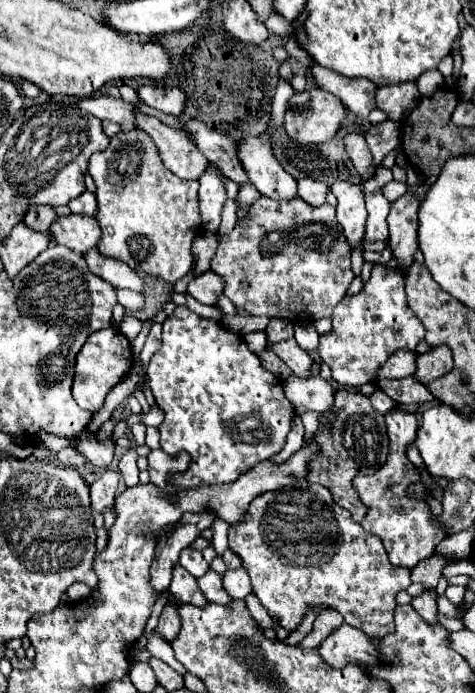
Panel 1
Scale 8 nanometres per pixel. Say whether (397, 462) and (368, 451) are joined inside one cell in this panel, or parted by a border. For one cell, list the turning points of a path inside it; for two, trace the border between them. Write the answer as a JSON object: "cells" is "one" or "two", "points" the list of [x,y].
{"cells":"two","points":[[356,489],[353,485],[356,476],[375,474],[382,466],[386,465],[389,454],[389,438],[384,415]]}

